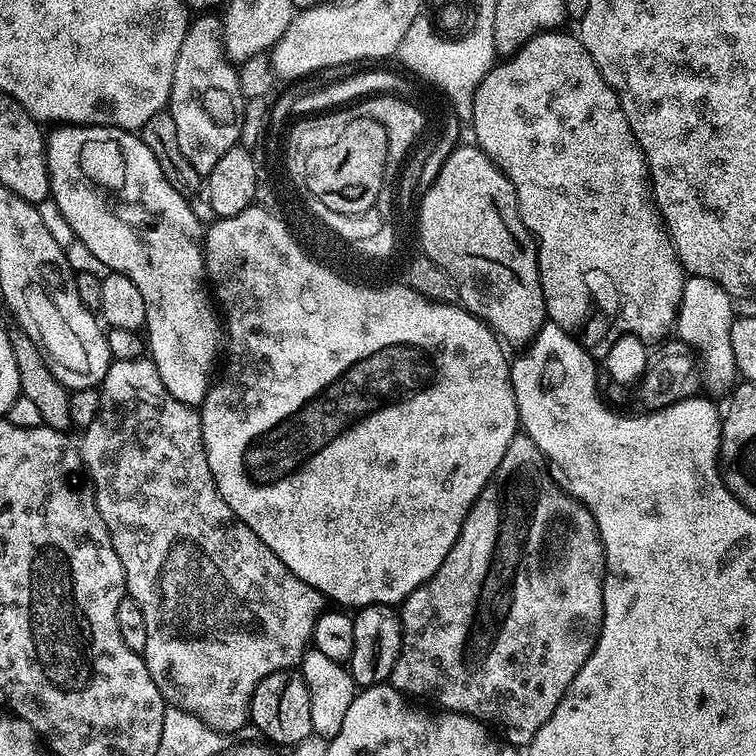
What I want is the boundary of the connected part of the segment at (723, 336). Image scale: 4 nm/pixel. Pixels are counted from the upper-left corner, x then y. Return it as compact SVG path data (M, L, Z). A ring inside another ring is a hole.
M688 276L684 281L680 309L676 315L674 332L686 346L696 353L699 371L702 373L702 384L713 392L713 397L731 393L738 383L734 346L730 346L730 330L734 319L732 312L734 297L718 282L710 282L710 278Z

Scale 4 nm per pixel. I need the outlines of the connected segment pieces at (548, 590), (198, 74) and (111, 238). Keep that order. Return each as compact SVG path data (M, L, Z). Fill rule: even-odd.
M518 434L512 439L498 470L486 482L486 486L472 503L472 508L462 522L462 530L458 534L454 546L450 546L450 554L446 554L442 566L438 566L436 573L426 583L415 588L402 601L402 607L398 612L402 629L402 643L390 677L392 687L398 689L399 692L412 698L425 696L426 699L433 700L436 703L433 705L439 706L441 709L473 716L474 719L491 726L507 743L513 746L531 744L534 734L538 734L538 730L542 730L546 718L550 718L550 714L554 714L554 706L558 706L558 702L562 702L570 682L574 682L578 670L582 670L586 658L590 658L590 654L596 649L596 640L600 636L600 627L604 621L604 574L606 569L604 566L604 547L600 541L600 531L596 520L586 505L581 504L579 500L569 495L561 485L560 489L552 481L547 467L549 468L546 457L540 453L538 446L534 446L530 437ZM559 516L565 516L568 519L568 541L564 544L564 553L556 560L556 564L560 568L544 568L543 562L540 561L540 551L544 548L544 535L547 534L552 520L558 519Z
M216 14L197 16L200 17L189 23L186 38L182 38L182 50L178 50L178 62L174 62L174 82L166 111L174 118L178 146L182 154L186 154L186 162L190 162L196 172L206 174L214 170L226 150L240 144L246 101L240 95L237 69L226 58L221 44L221 17Z
M61 124L53 129L53 132L47 133L44 150L48 159L50 198L58 206L58 210L62 210L66 222L70 222L73 237L83 242L87 250L90 250L90 254L94 254L99 261L104 262L109 267L110 272L126 274L126 278L130 278L130 282L134 282L134 286L138 286L138 291L142 293L142 302L146 302L146 322L144 323L146 348L162 378L162 386L166 386L166 390L170 390L170 394L174 394L174 398L178 398L178 402L193 406L203 404L208 393L208 386L214 379L214 369L218 364L216 351L219 348L221 351L222 348L222 320L214 307L213 297L206 291L204 246L202 243L205 229L202 224L200 228L200 220L196 217L195 210L188 205L189 197L183 192L174 190L174 186L170 186L170 182L166 182L166 178L162 174L162 166L158 166L154 154L150 154L150 149L145 146L144 141L135 131L126 128L107 128L104 124Z

